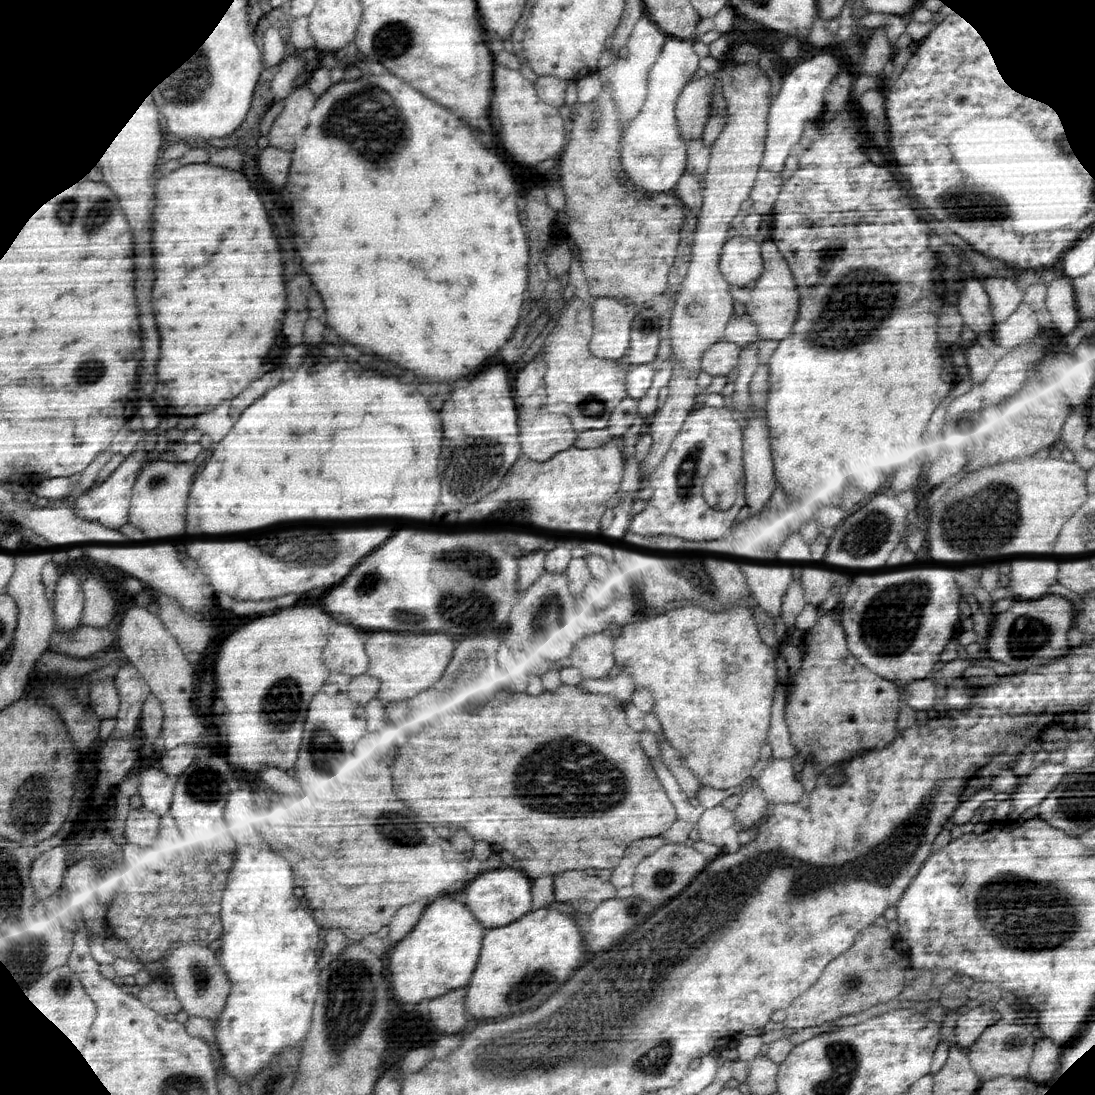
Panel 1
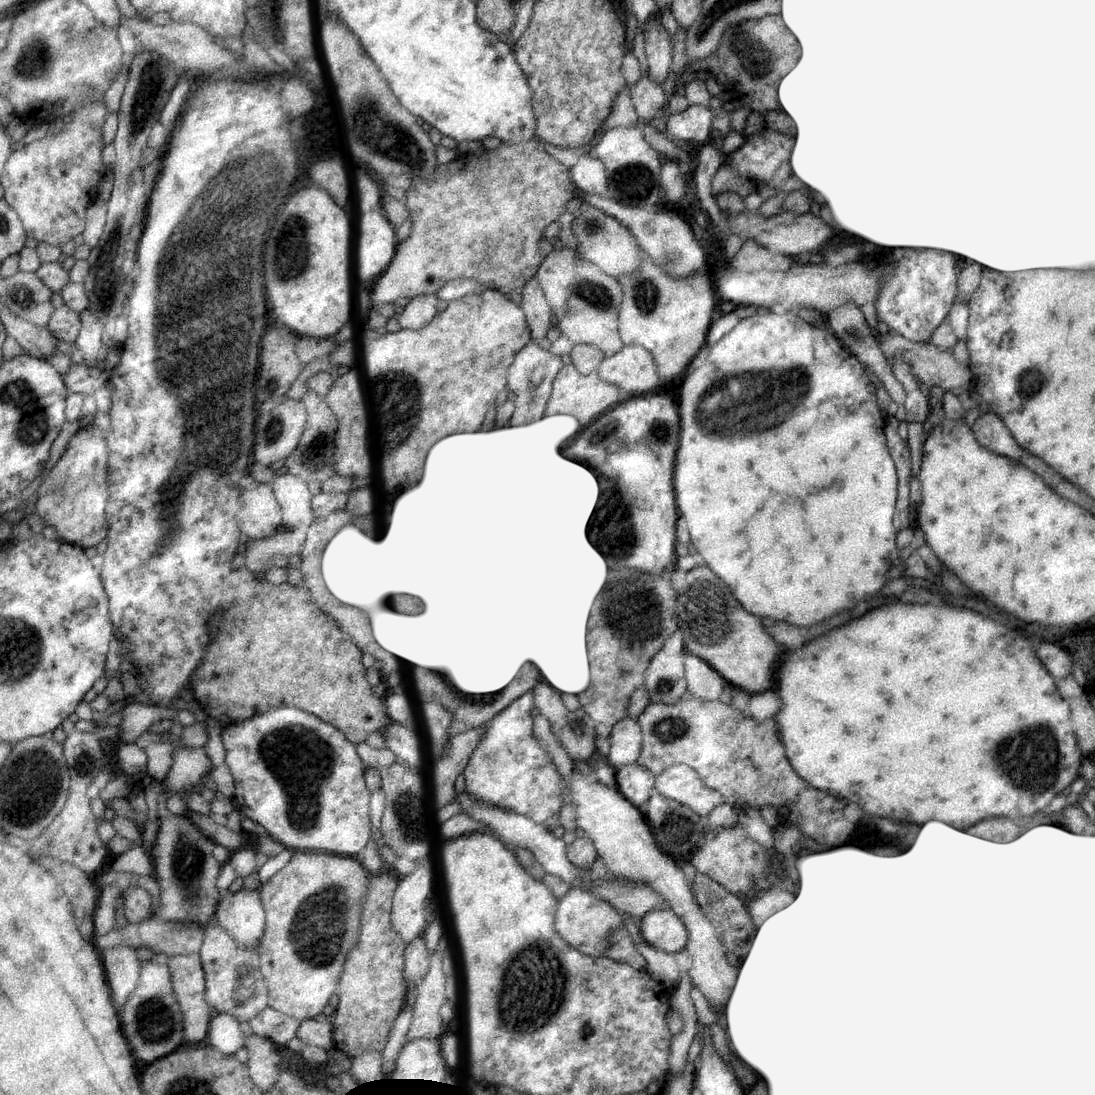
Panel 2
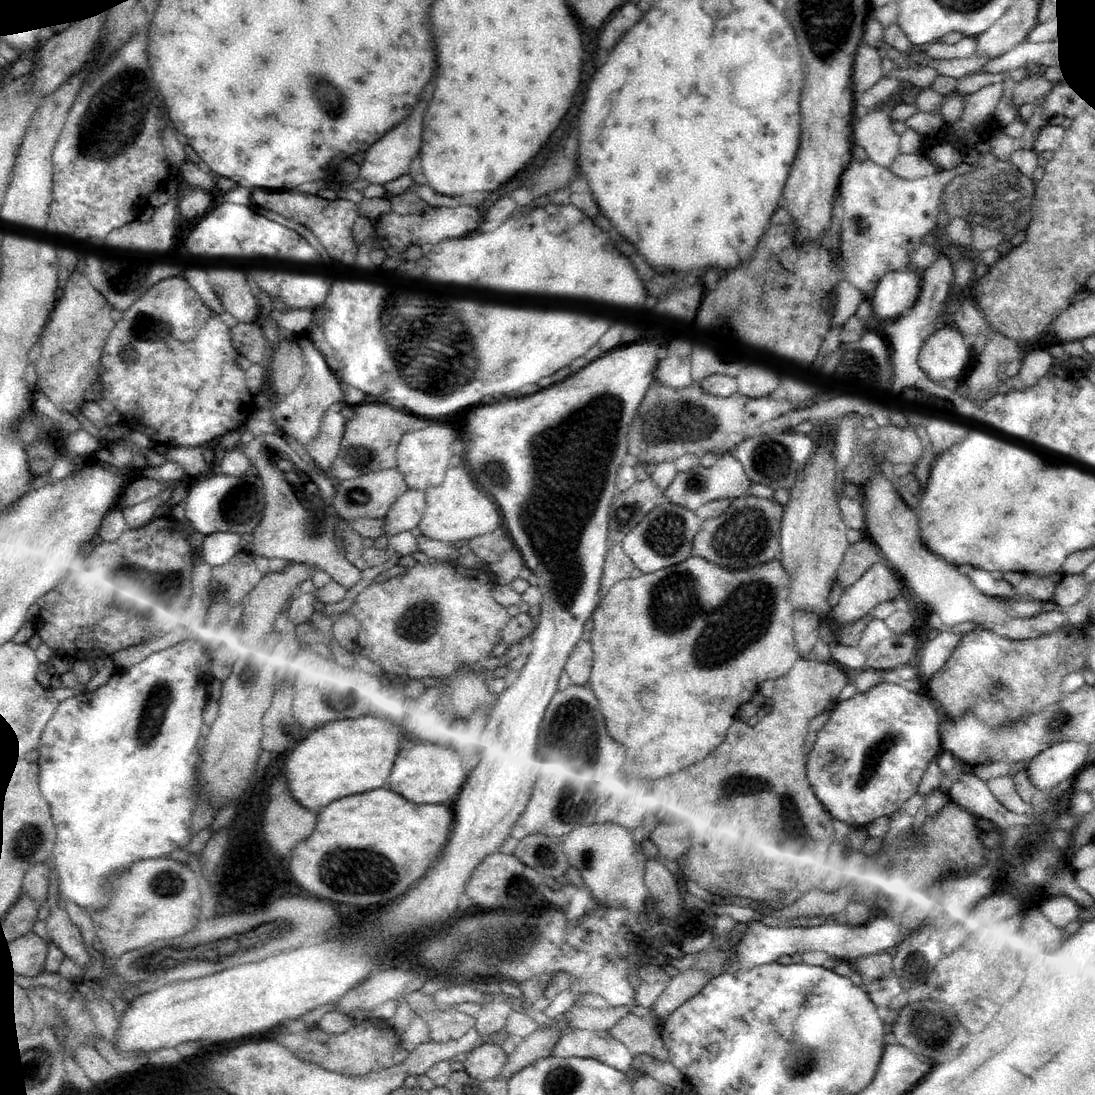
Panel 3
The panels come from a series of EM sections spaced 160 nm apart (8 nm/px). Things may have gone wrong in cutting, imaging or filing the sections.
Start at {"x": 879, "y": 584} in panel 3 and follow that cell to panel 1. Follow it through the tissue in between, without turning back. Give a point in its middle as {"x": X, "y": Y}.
{"x": 814, "y": 580}

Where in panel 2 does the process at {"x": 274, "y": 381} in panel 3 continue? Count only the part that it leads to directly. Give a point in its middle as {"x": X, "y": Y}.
{"x": 752, "y": 257}

